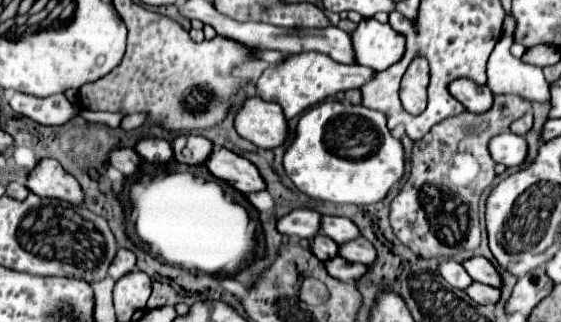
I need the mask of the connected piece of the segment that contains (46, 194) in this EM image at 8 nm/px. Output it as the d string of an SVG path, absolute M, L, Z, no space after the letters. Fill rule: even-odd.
M44 158L38 168L28 176L26 186L42 198L58 198L72 204L84 204L84 192L78 180L68 174L58 160Z

